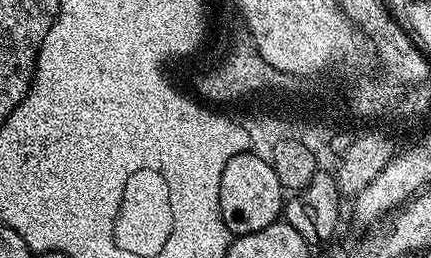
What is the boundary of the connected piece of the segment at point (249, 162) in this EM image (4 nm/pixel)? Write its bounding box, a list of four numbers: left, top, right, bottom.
[221,150,285,237]

